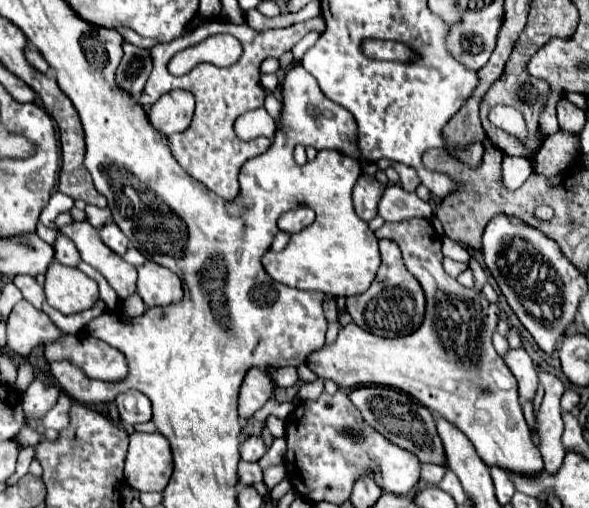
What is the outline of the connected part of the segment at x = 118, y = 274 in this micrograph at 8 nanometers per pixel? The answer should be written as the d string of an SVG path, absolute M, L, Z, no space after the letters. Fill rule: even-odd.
M73 221L71 225L61 227L61 233L75 243L85 263L103 273L103 277L107 279L107 283L115 290L121 301L135 293L133 288L136 288L136 268L107 247L101 241L97 229L93 229L87 221L85 223Z

